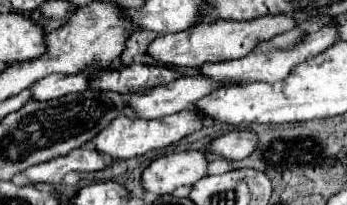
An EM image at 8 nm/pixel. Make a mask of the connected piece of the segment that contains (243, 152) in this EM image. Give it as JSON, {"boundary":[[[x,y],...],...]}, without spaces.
{"boundary":[[[235,130],[225,136],[219,136],[211,142],[211,152],[227,160],[243,160],[251,156],[257,148],[257,134],[251,130]]]}

